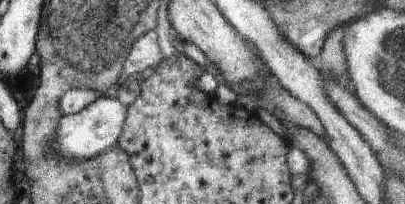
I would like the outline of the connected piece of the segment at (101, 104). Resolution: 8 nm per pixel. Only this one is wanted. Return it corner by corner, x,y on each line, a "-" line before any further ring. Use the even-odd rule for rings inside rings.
103,96
92,101
79,113
63,115
56,127
52,151
56,151
56,155
60,155
60,157
78,159
78,161
92,159
100,153
104,153
106,149
112,148
119,141
124,119
126,119
126,111
127,107
122,105
117,97

